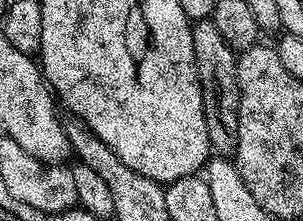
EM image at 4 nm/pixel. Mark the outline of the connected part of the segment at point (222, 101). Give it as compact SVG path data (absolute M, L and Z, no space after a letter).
M212 18L199 19L192 24L195 69L203 93L203 113L207 121L209 146L218 156L233 157L239 141L239 85L237 84L238 52L224 40Z

